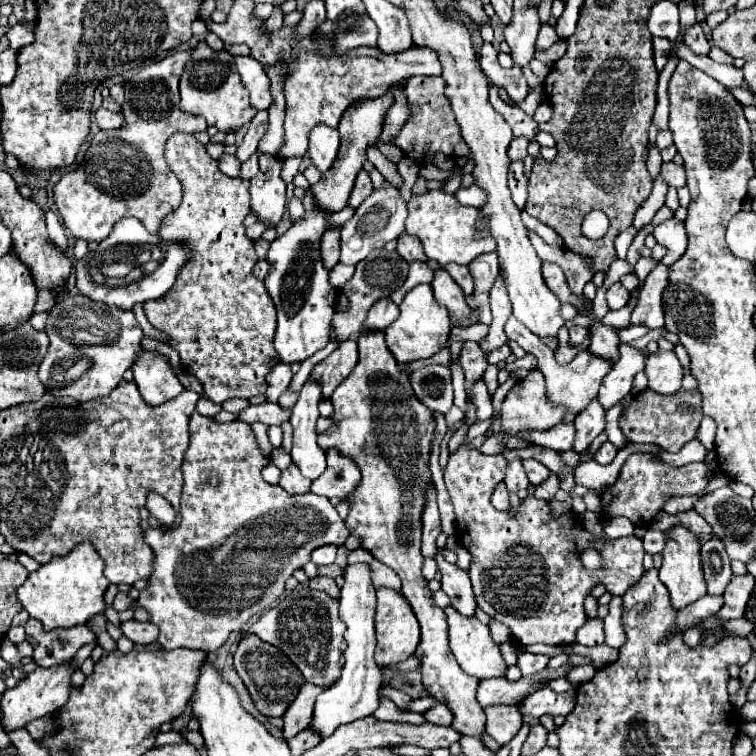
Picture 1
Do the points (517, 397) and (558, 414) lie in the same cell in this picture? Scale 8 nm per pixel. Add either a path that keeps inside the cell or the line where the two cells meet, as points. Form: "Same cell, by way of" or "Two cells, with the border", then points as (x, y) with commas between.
Same cell, by way of (546, 420)

